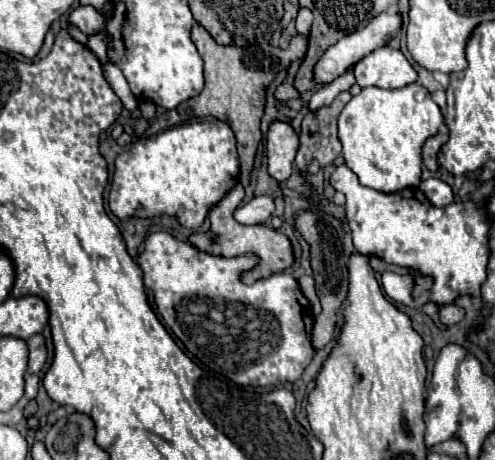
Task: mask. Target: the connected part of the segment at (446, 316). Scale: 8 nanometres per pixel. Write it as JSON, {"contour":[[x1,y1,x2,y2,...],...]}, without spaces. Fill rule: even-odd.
{"contour":[[449,304,449,306,441,308,439,316,441,316,441,322,445,326,453,326,453,324,457,324,457,322,461,322,465,318,465,310,461,306,457,306,457,304]]}

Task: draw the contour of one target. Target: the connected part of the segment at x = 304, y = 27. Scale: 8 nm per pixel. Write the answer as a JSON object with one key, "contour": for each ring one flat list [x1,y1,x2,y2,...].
{"contour":[[299,8,299,14,297,14,297,32,301,36,309,36,311,22,313,22,313,14,309,10,305,10,305,8]]}

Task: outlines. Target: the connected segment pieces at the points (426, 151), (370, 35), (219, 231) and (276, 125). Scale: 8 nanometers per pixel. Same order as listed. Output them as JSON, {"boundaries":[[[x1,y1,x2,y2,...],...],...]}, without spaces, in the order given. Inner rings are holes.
{"boundaries":[[[435,134,435,136,431,136,431,138,427,138,425,140,425,144,423,144,423,164,429,168,429,170,437,170,437,152,439,152,439,148,447,142,447,134]],[[379,14,375,16,363,30,353,32,341,38,335,46,331,46,315,66,315,82,327,84,341,76,349,66,357,64,365,54,389,44,401,30,403,16,397,14]],[[237,184,213,210,211,210,211,230,215,236,209,236,209,234,191,234,189,236,189,242,203,250,203,252,209,252,209,254,215,254,215,256,225,256,225,258,233,258,233,256,239,256,239,254,245,254,245,252,255,252,259,254,261,258,261,264,255,268,255,270,249,270,241,276,241,280,251,286,255,284,257,280,261,278,269,278,273,274,279,274,287,268,293,266,295,262,295,254,293,254,293,246,291,246,291,240,281,234,279,230,273,230,269,226,243,226,239,224,235,218,233,218,233,210,237,208,237,196,243,196,243,186]],[[275,120,267,130,267,162,269,174,275,180,287,180,293,170,293,160,299,150,299,134,289,122]]]}

